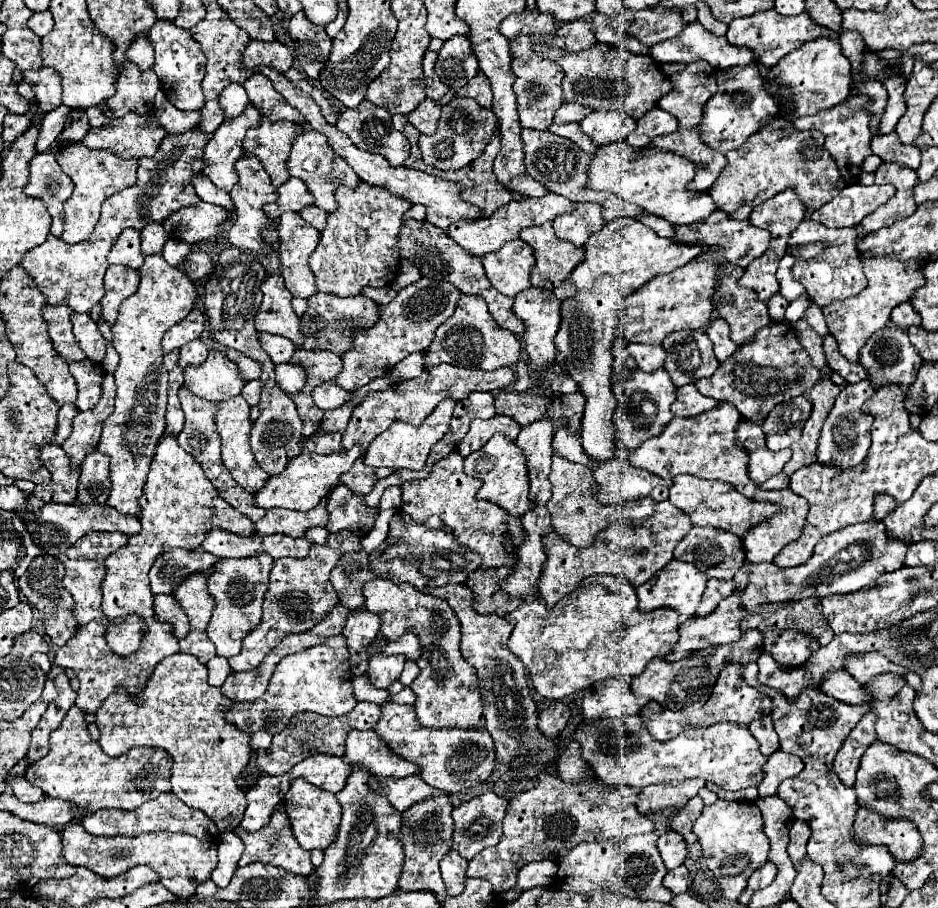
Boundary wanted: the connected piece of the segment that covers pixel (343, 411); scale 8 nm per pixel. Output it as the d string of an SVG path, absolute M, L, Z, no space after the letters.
M346 402L346 404L342 404L342 406L336 408L336 410L328 410L328 412L324 412L324 418L322 418L320 428L318 428L316 434L344 430L346 424L348 424L348 418L350 418L350 414L352 414L352 408L354 408L354 406L348 406L348 402Z

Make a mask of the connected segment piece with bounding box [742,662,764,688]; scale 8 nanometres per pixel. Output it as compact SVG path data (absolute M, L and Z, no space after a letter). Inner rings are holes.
M756 662L746 664L746 666L744 666L744 670L742 670L742 678L744 678L750 686L754 686L754 688L758 688L758 686L762 686L762 688L764 688L764 684L760 684L756 676L758 676L758 664L756 664Z

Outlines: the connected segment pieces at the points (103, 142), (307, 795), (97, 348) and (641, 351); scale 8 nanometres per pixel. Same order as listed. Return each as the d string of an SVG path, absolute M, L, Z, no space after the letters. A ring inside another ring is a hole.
M128 112L122 120L112 120L106 128L90 128L80 144L94 150L110 150L122 158L154 156L166 132L152 114L138 116Z
M292 778L290 790L284 794L284 800L286 800L286 812L290 818L296 842L304 850L314 850L314 848L326 850L328 844L334 840L336 828L340 824L340 804L338 804L336 796L332 792L306 784L306 780L302 780L302 778Z
M72 314L74 336L86 356L94 362L102 362L106 356L106 338L98 332L98 324L88 314Z
M628 342L628 352L634 356L636 366L644 372L652 372L664 364L666 352L662 346L652 346L652 344L642 344L642 342Z

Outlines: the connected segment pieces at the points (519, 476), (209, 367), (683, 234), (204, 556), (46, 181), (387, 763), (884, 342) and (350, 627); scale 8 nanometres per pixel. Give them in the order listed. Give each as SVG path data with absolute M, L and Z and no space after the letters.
M494 434L484 448L478 452L472 452L468 458L464 458L464 472L468 476L480 478L484 484L478 490L480 500L490 500L504 508L506 512L518 516L534 508L534 502L530 500L530 480L528 480L528 468L524 460L522 448L516 446L514 440L506 440L502 434Z
M210 350L202 364L184 370L184 388L204 400L228 400L238 396L242 384L246 384L246 380L238 376L236 364L220 350Z
M716 210L712 212L706 220L698 222L698 224L688 224L688 226L674 226L676 238L684 244L718 244L728 252L728 262L740 268L746 268L746 264L750 264L754 258L762 256L768 248L770 242L770 232L752 226L748 220L736 220L730 214Z
M202 547L193 551L174 548L158 556L150 568L150 586L154 594L174 594L182 581L194 572L206 572L218 558Z
M50 152L36 154L30 160L30 180L24 188L28 196L40 198L50 216L52 216L52 228L50 232L54 236L60 236L64 230L64 212L62 204L72 196L74 182L62 172L56 158Z
M350 730L346 738L346 754L350 764L362 764L376 776L412 776L418 774L418 766L396 756L386 742L372 730Z
M888 324L886 328L882 328L880 332L876 332L868 342L866 348L862 348L860 352L860 364L866 368L868 376L872 376L872 382L876 386L882 384L914 384L918 368L922 364L920 354L914 350L914 346L908 340L908 334L900 328L896 328L894 324Z
M370 610L350 612L342 634L348 638L352 674L366 672L368 670L368 660L366 660L364 648L380 634L378 616L374 616L374 612L370 612Z

